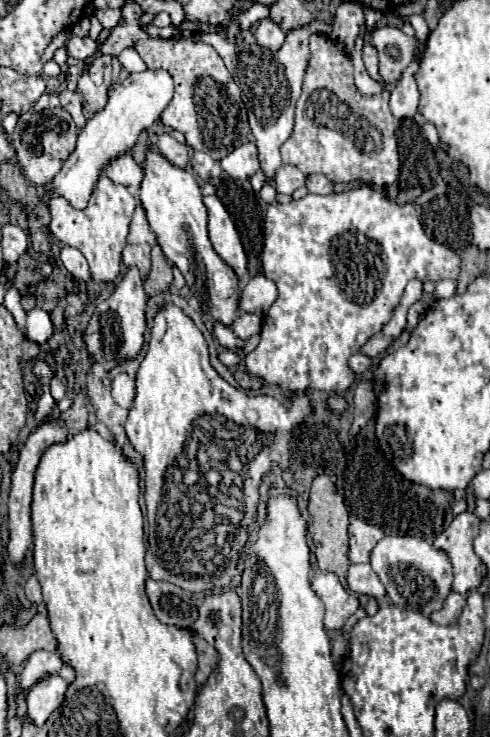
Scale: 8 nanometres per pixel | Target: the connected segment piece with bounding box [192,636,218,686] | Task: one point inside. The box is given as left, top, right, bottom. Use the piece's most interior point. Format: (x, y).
(207, 656)

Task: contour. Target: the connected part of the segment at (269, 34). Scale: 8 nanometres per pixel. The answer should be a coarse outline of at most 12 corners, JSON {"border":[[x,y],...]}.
{"border":[[272,18],[260,20],[254,38],[260,46],[278,50],[284,32]]}

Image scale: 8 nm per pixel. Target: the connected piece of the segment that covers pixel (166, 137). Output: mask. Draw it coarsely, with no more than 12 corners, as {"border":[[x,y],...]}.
{"border":[[162,134],[156,150],[174,166],[188,164],[188,148]]}

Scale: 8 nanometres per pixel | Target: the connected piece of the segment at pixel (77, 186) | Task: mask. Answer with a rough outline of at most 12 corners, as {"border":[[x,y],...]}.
{"border":[[164,70],[130,74],[40,198],[84,210],[108,166],[170,104]]}

